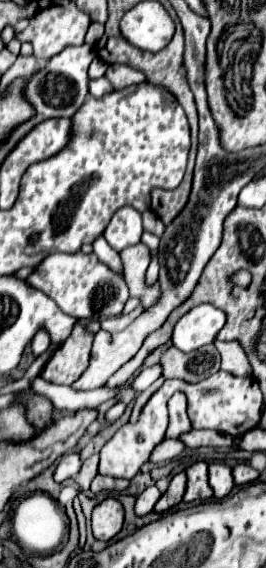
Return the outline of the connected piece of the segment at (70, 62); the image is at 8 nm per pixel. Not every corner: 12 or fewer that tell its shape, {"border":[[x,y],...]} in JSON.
{"border":[[89,44],[53,56],[27,84],[37,116],[73,118],[89,96]]}

